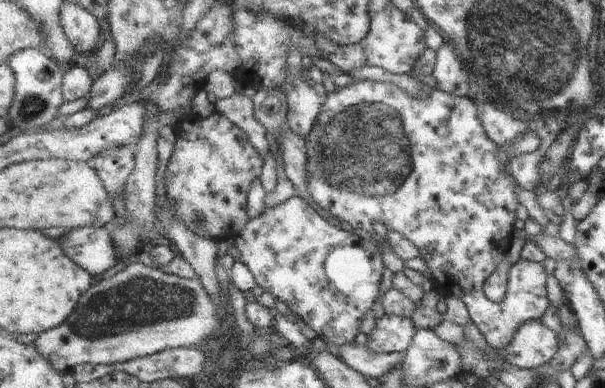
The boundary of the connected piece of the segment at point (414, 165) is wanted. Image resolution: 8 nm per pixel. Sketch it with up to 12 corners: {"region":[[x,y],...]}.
{"region":[[363,80],[307,136],[313,200],[420,250],[492,347],[551,302],[474,100]]}

